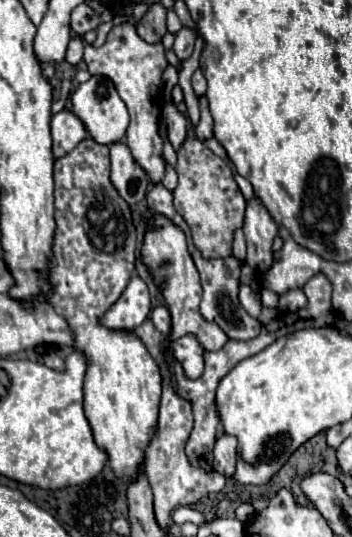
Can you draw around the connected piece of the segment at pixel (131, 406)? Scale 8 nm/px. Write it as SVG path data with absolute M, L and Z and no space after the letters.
M90 137L80 141L74 151L56 159L54 163L54 197L56 197L56 235L54 235L54 259L50 265L52 295L48 303L58 315L62 315L76 337L76 349L88 359L88 371L84 379L84 413L92 427L96 445L108 455L108 465L118 479L132 483L140 477L146 463L146 447L152 443L158 425L158 403L162 397L162 375L156 361L146 351L144 343L128 331L110 331L98 325L98 319L106 309L122 295L126 283L136 271L136 227L130 207L116 193L110 183L110 159L108 147L94 143Z

